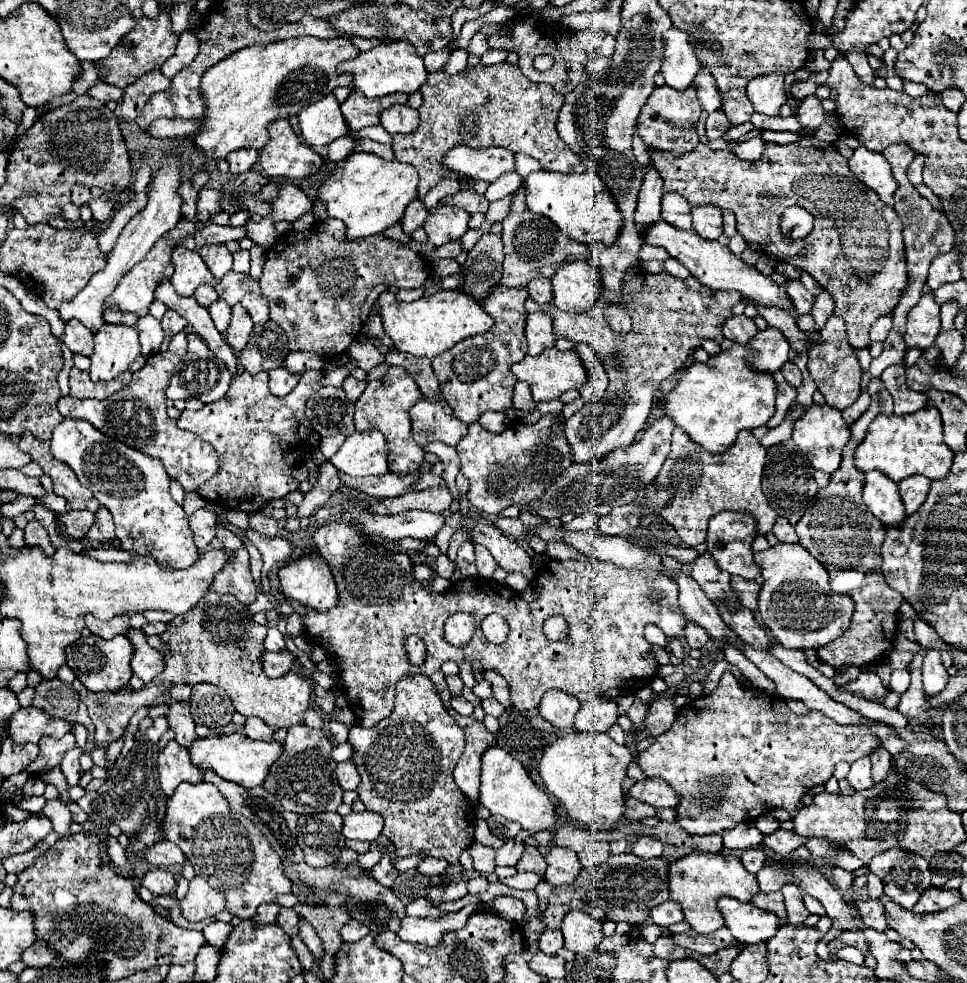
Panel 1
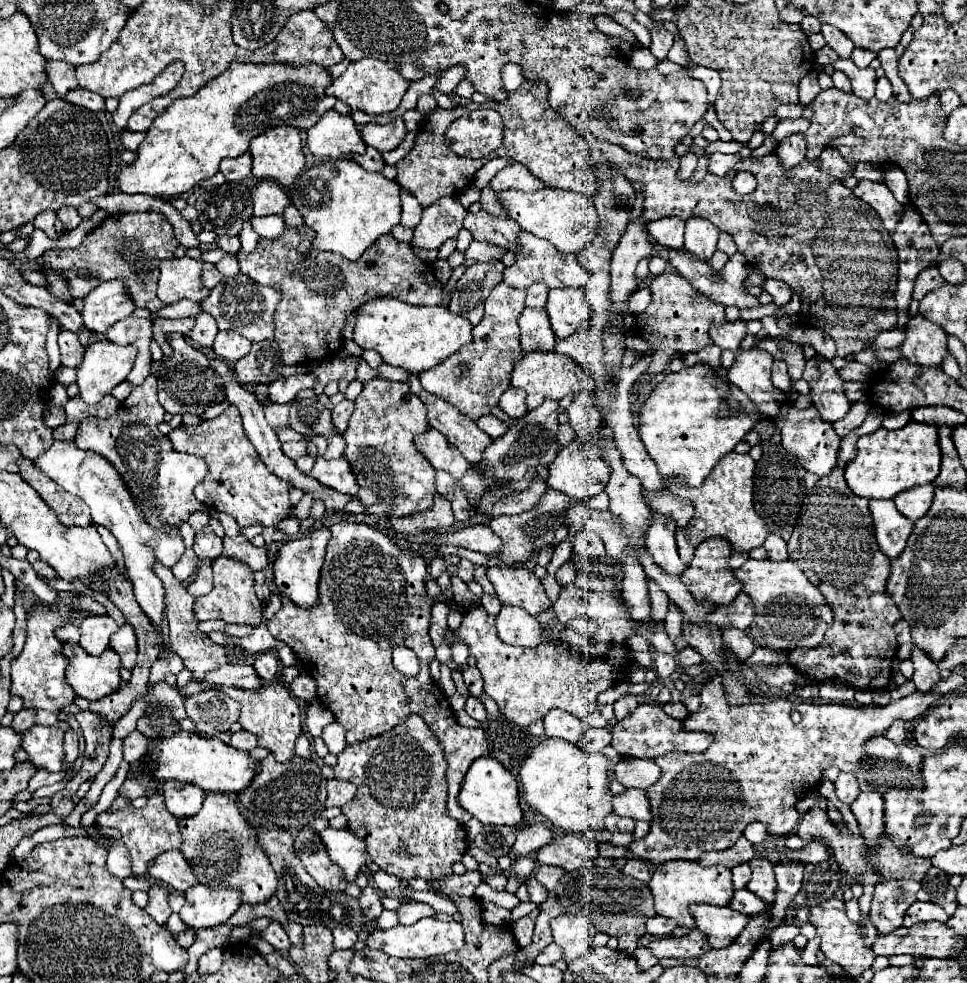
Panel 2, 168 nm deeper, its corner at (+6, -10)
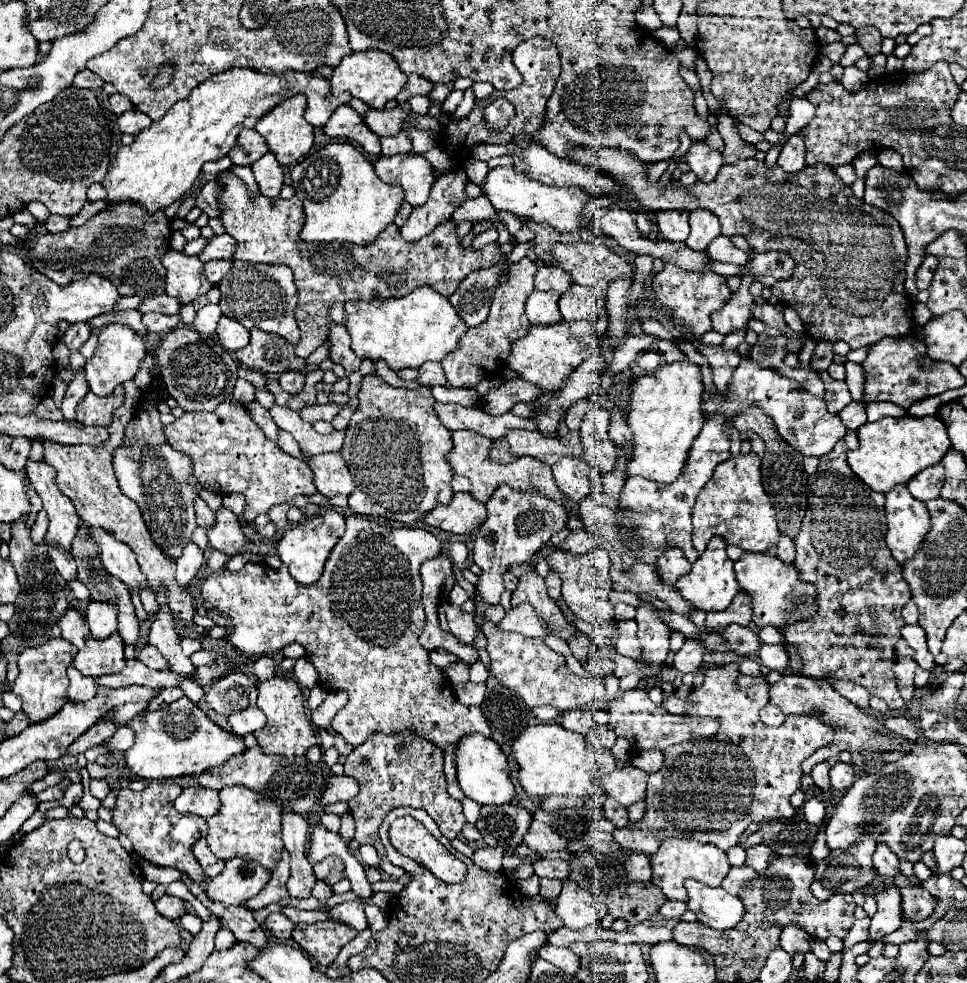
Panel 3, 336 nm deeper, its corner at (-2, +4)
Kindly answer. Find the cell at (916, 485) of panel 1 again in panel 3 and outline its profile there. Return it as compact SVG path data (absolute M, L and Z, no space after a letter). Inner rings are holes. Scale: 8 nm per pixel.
M934 464L934 466L926 468L926 472L920 472L918 476L914 476L914 480L910 480L910 484L908 484L908 490L916 500L928 502L928 500L934 500L940 496L944 480L946 480L944 466Z

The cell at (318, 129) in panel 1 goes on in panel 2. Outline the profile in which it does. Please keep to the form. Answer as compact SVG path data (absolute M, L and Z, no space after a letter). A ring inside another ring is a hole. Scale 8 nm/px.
M336 110L322 114L322 118L306 132L306 146L314 156L326 158L340 158L350 152L366 150L356 122Z

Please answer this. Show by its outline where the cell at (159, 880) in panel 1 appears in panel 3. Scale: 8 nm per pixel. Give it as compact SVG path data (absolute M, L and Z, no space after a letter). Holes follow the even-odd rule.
M162 896L158 902L156 902L156 912L168 920L178 920L180 916L184 916L188 912L188 906L186 902L182 902L180 898L174 898L174 896Z

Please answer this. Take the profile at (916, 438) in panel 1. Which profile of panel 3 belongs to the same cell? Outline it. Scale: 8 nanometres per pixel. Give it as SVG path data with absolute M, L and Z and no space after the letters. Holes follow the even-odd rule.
M936 416L880 418L858 428L860 448L848 452L852 472L874 492L888 492L896 484L908 484L920 470L938 464L950 450L946 426Z

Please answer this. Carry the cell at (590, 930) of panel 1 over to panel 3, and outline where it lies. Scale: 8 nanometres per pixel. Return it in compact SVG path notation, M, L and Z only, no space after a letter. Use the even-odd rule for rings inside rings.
M566 880L562 886L562 894L556 900L556 912L566 928L580 930L600 922L606 914L606 906L576 882Z

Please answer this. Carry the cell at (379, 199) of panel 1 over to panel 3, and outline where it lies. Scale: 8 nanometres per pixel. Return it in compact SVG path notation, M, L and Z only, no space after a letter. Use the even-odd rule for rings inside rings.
M332 142L322 150L306 156L292 168L292 186L296 198L304 204L306 222L300 232L304 242L352 242L370 244L394 222L402 204L402 188L382 182L370 160L350 142Z

